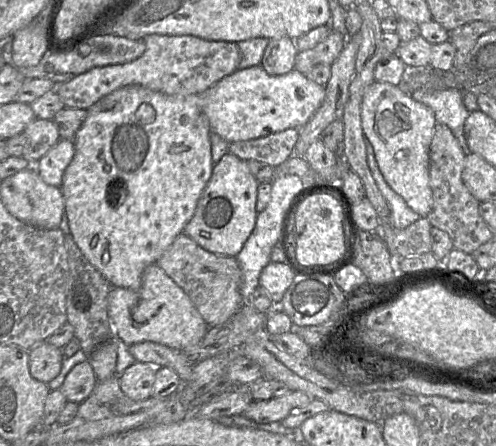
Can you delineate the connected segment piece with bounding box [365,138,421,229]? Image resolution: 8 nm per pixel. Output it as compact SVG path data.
M366 138L365 145L368 167L379 191L390 208L389 223L396 229L405 229L419 220L421 216L410 209L403 198L389 187L377 165L373 147Z

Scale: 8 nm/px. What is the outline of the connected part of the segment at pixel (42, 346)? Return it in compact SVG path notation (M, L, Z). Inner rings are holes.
M42 341L29 350L29 355L29 370L34 379L48 384L59 375L64 361L61 348Z

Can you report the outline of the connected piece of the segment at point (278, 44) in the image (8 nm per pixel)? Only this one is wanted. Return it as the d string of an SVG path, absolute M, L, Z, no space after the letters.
M290 37L270 39L260 65L270 75L284 75L294 69L297 53L295 39Z

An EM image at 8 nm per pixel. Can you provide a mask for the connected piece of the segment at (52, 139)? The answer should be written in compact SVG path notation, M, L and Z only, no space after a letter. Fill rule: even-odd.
M35 118L23 133L27 142L22 157L35 165L61 139L52 119Z

